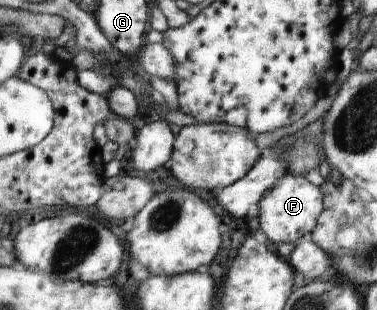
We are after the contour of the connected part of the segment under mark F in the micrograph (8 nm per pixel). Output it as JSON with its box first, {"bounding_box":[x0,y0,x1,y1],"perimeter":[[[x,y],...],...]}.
{"bounding_box":[255,173,324,244],"perimeter":[[[287,173],[276,180],[275,186],[263,196],[255,209],[259,218],[260,233],[267,241],[277,244],[294,244],[307,232],[315,230],[324,212],[324,193],[303,175]]]}

